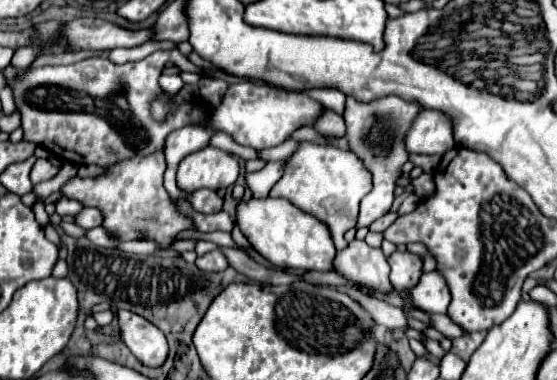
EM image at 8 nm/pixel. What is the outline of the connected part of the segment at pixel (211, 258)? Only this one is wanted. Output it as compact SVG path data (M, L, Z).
M212 250L212 252L206 252L204 256L196 258L196 266L200 266L202 270L224 270L224 268L228 268L228 262L220 250Z

